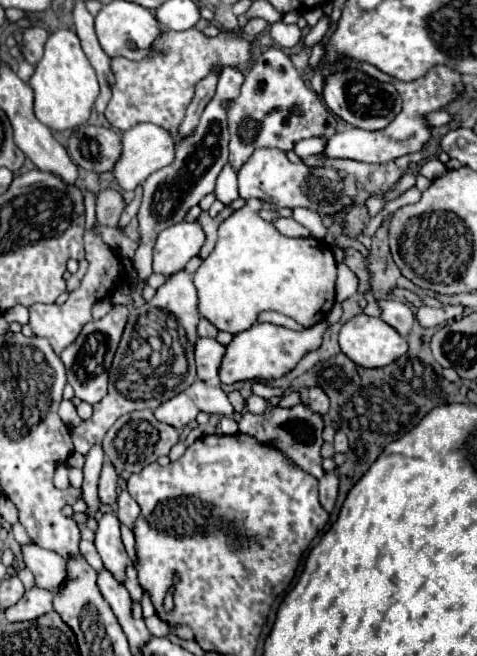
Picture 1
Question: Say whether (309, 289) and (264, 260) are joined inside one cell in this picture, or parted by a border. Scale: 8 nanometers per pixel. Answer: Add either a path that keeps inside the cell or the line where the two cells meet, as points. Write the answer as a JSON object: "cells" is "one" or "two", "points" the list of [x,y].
{"cells":"one","points":[[299,267],[284,264]]}

